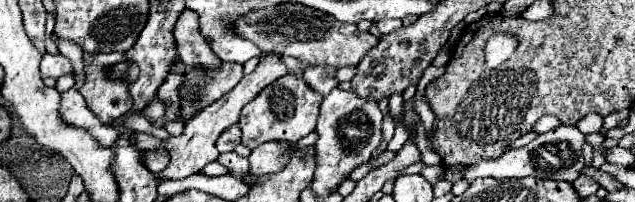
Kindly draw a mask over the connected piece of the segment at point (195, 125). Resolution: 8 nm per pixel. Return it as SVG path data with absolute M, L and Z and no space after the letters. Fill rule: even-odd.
M274 52L264 54L264 58L260 60L260 64L256 66L256 70L254 70L252 74L244 76L244 78L240 80L240 84L234 86L228 94L224 94L220 100L216 100L214 104L210 104L208 108L204 108L202 112L198 112L192 120L188 120L186 126L184 126L184 134L182 134L182 136L178 136L178 138L170 136L170 138L166 138L166 140L160 140L160 138L150 136L150 134L132 134L132 136L130 136L130 142L132 142L138 150L154 150L154 148L158 148L158 146L164 146L164 148L166 148L166 152L170 154L170 164L168 164L160 174L156 174L160 180L180 180L180 178L186 178L186 176L192 176L192 174L200 174L206 164L214 162L214 160L220 156L220 152L218 152L216 146L214 146L216 138L218 138L226 128L230 128L232 124L236 124L236 122L240 120L242 108L244 108L250 100L254 100L254 98L260 94L262 88L266 88L266 86L272 84L274 80L282 78L286 72L288 72L288 70L286 70L286 66L284 66L284 62L282 62L282 58L280 58L278 54L274 54Z

